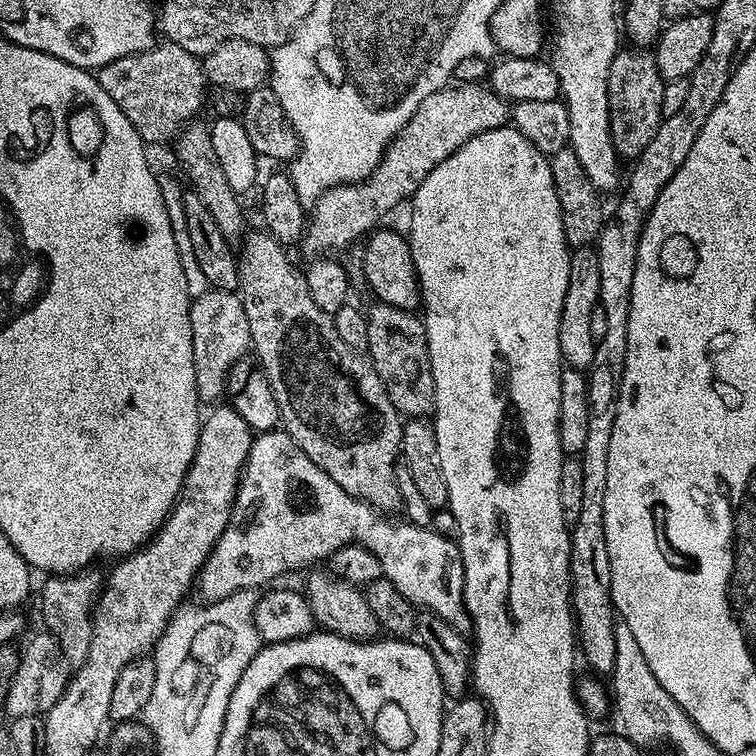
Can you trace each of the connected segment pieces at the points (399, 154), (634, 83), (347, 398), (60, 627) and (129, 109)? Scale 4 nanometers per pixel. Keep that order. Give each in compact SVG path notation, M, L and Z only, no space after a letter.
M456 82L439 88L422 101L418 110L414 110L410 122L406 122L404 129L388 144L380 165L367 178L359 184L339 184L328 188L311 205L303 247L316 252L312 254L332 254L335 248L344 248L356 239L367 237L387 212L394 211L403 200L404 203L411 201L418 186L426 182L426 174L430 174L438 162L450 158L450 154L454 154L458 146L466 146L470 138L503 128L509 120L509 101L500 99L483 83Z
M624 46L617 51L614 62L610 62L608 75L608 109L610 122L608 135L610 148L620 156L635 158L650 146L658 126L663 122L662 90L666 81L660 76L656 57L651 51L636 46Z
M249 231L243 237L244 256L242 252L242 259L239 261L240 286L238 292L240 301L244 303L244 309L246 310L246 322L250 322L251 351L270 382L270 390L274 390L274 402L278 402L283 431L287 432L288 437L304 451L306 458L310 458L310 462L314 462L314 466L318 466L318 470L326 470L326 474L330 474L330 478L334 478L334 482L338 482L338 486L342 486L342 490L346 490L346 494L350 494L359 500L365 500L369 506L385 514L399 513L402 508L402 501L396 481L396 465L402 452L400 446L402 430L404 429L402 417L390 402L390 398L382 386L382 378L378 378L371 360L368 359L367 355L350 350L350 346L346 346L346 342L342 342L342 338L338 338L338 330L334 330L332 318L322 310L318 310L314 298L310 298L310 286L306 286L303 271L299 267L296 269L292 265L291 258L288 257L289 249L269 236L267 231L259 231Z
M81 570L71 574L52 574L40 588L40 616L44 619L43 627L55 638L64 656L65 665L75 670L86 662L86 656L90 649L90 638L92 637L92 609L96 606L96 597L100 595L106 579L105 573L92 572L96 570Z
M169 40L157 43L145 52L135 52L108 63L97 71L96 77L149 145L173 139L185 124L194 120L200 114L208 90L201 59Z

